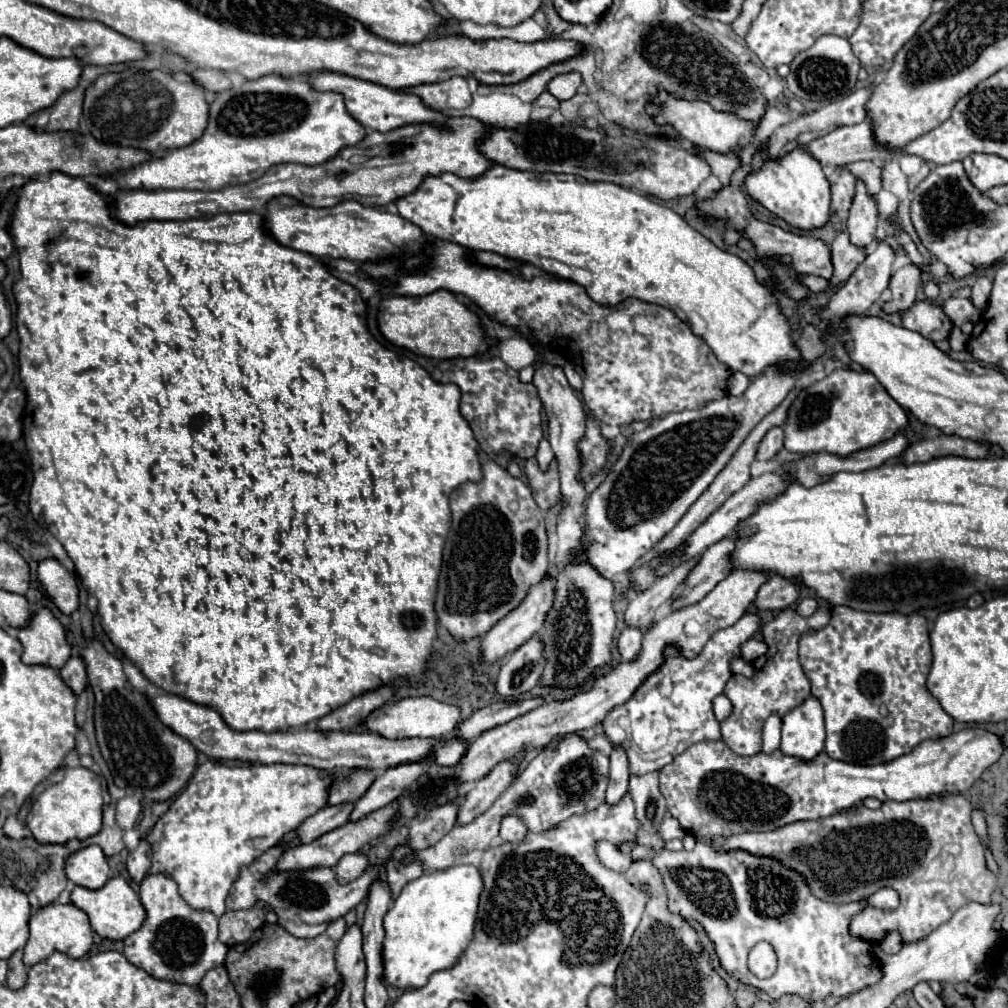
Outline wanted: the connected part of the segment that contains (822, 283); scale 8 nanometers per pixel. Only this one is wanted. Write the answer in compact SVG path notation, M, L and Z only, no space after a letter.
M797 276L797 280L803 284L803 286L807 286L813 294L819 294L821 290L825 290L827 288L827 280L825 278L819 278L819 276Z

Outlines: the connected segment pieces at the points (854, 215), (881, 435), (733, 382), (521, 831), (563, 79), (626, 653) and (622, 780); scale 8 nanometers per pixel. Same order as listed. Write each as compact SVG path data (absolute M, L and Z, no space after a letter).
M857 182L857 194L853 198L849 220L847 220L847 232L853 246L865 248L871 242L875 242L875 228L877 228L877 202L871 198L865 190L865 184Z
M837 368L831 372L827 378L821 382L815 382L799 392L795 398L787 424L783 426L785 432L785 448L789 452L799 452L799 454L811 454L811 452L829 452L829 454L839 454L839 456L849 456L857 450L875 446L879 442L885 442L905 430L909 426L907 412L885 392L885 388L877 382L877 378L867 372L867 370L851 370L851 368Z
M733 372L729 378L729 394L741 396L749 386L749 378L743 372Z
M507 816L501 822L501 834L499 836L503 838L503 842L521 842L527 836L527 826L519 818Z
M561 74L561 76L557 76L557 78L553 78L551 82L549 82L549 92L557 98L557 100L569 100L569 98L573 98L575 94L577 94L577 90L579 90L579 86L581 86L581 74Z
M625 626L625 630L617 638L617 650L621 654L621 660L629 662L637 656L637 650L641 648L641 638L643 638L643 634L639 628Z
M613 748L611 752L611 774L609 774L609 788L607 788L607 804L615 806L623 800L627 794L627 782L629 782L629 768L627 758L621 748Z

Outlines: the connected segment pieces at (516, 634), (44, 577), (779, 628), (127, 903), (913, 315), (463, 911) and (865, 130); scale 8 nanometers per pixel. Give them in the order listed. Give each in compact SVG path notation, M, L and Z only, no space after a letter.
M551 566L551 568L547 570L545 578L543 578L539 584L535 584L535 586L529 588L529 592L527 592L527 596L523 598L523 602L521 602L515 610L511 610L505 618L501 618L501 620L483 636L481 644L483 644L483 658L485 658L485 660L495 662L495 660L507 656L509 652L513 652L517 646L525 644L533 634L537 634L537 632L543 628L545 618L547 618L547 612L553 608L553 602L555 602L555 574L557 574L557 570L559 570L559 566Z
M47 558L47 560L39 562L37 578L45 586L53 604L63 614L71 614L77 610L77 606L79 606L77 582L55 558Z
M821 606L817 610L817 614L813 614L809 618L803 618L795 610L787 608L787 610L779 612L775 620L771 620L769 624L763 626L761 632L763 632L763 640L769 644L769 650L765 656L761 656L753 662L755 676L741 678L741 676L733 674L723 690L729 696L729 700L733 702L733 714L725 722L721 722L721 734L723 734L725 744L735 754L753 756L753 754L761 752L761 726L763 726L765 718L773 712L779 712L781 716L785 716L793 706L799 706L811 694L811 682L805 676L805 672L799 664L799 656L797 656L799 638L807 632L815 632L815 630L827 626L829 618L831 618L831 614L829 614L829 608L825 608L825 606Z
M123 876L111 878L99 890L87 890L83 886L75 886L75 890L71 892L71 902L75 906L79 906L81 910L85 910L89 920L91 920L91 928L101 938L109 938L109 940L125 940L129 934L139 930L147 918L145 908L141 906L137 892L129 886L129 882Z
M925 300L915 302L907 312L901 314L901 318L907 330L915 330L933 342L947 338L949 330L953 328L951 320L943 314L941 306Z
M469 864L423 874L409 882L383 918L383 982L401 990L419 988L427 984L435 970L445 970L455 964L473 938L479 894L481 874Z
M869 118L855 126L839 126L837 130L809 142L803 148L821 166L843 166L857 160L885 160L887 150L873 142Z

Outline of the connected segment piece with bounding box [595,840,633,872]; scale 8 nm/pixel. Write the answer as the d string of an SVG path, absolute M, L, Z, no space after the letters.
M605 840L595 844L595 852L597 852L601 864L609 870L615 870L615 872L625 872L633 862L629 854L621 854L611 842L605 842Z

